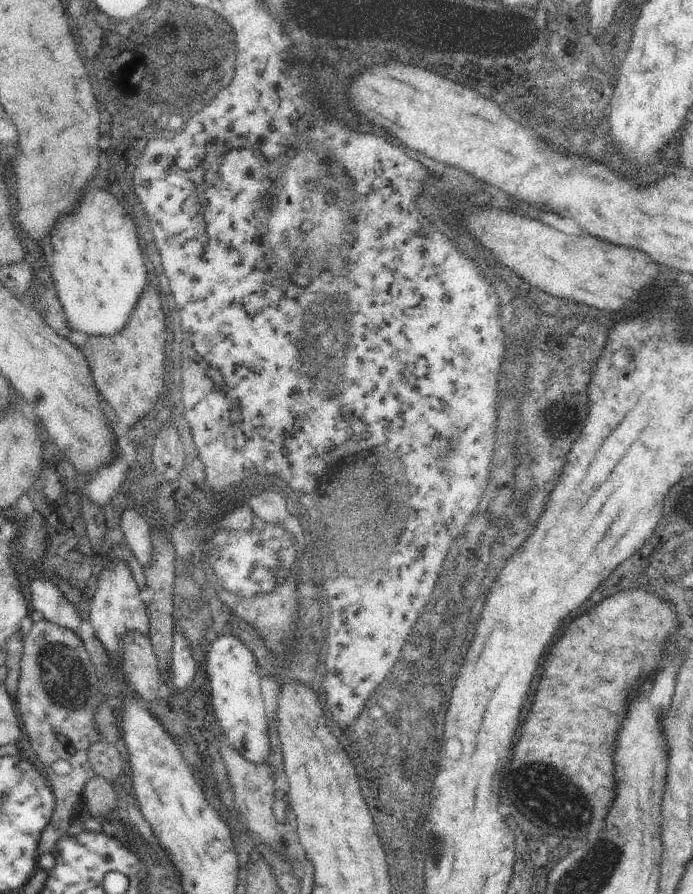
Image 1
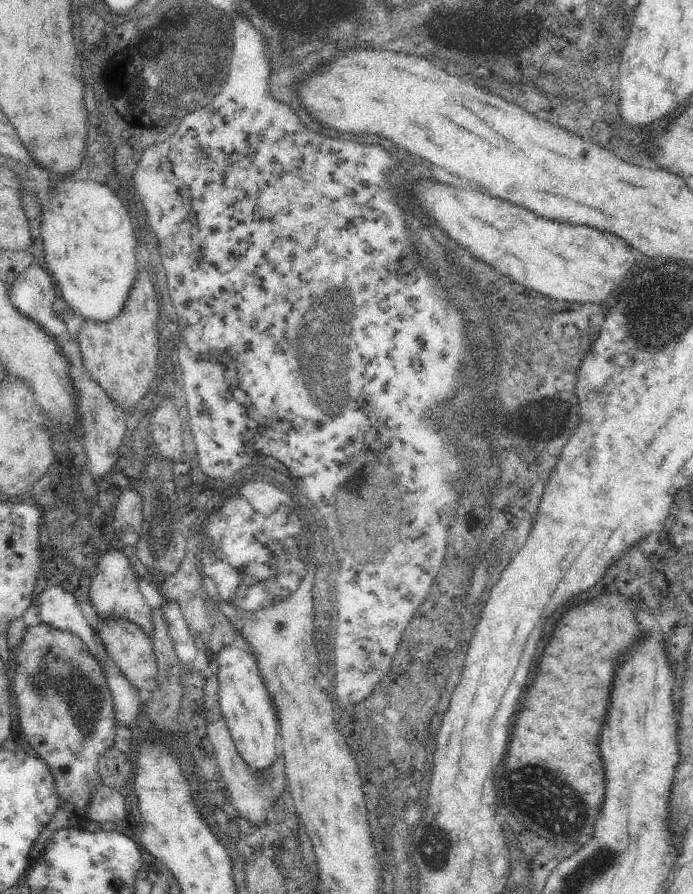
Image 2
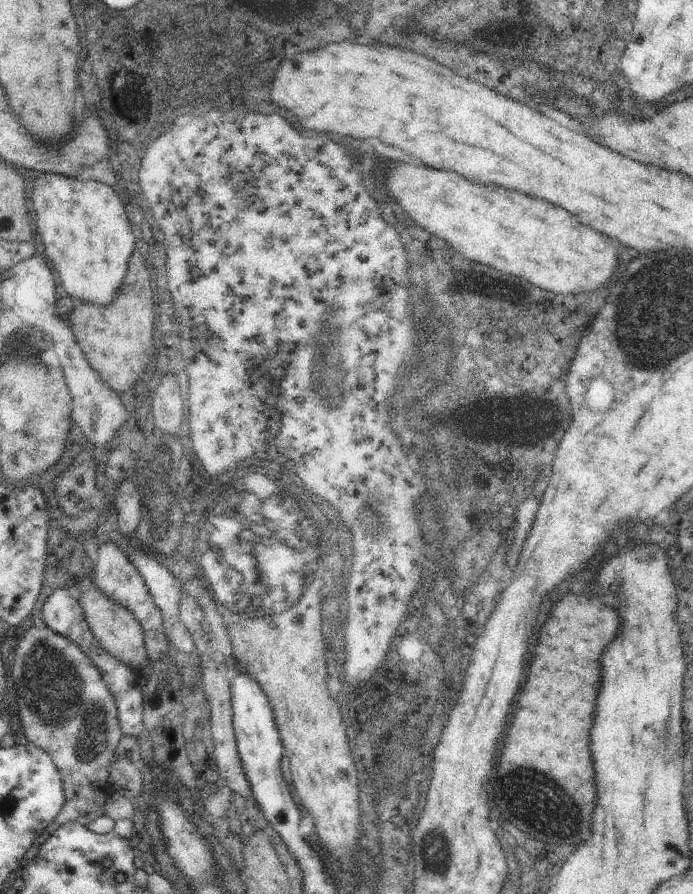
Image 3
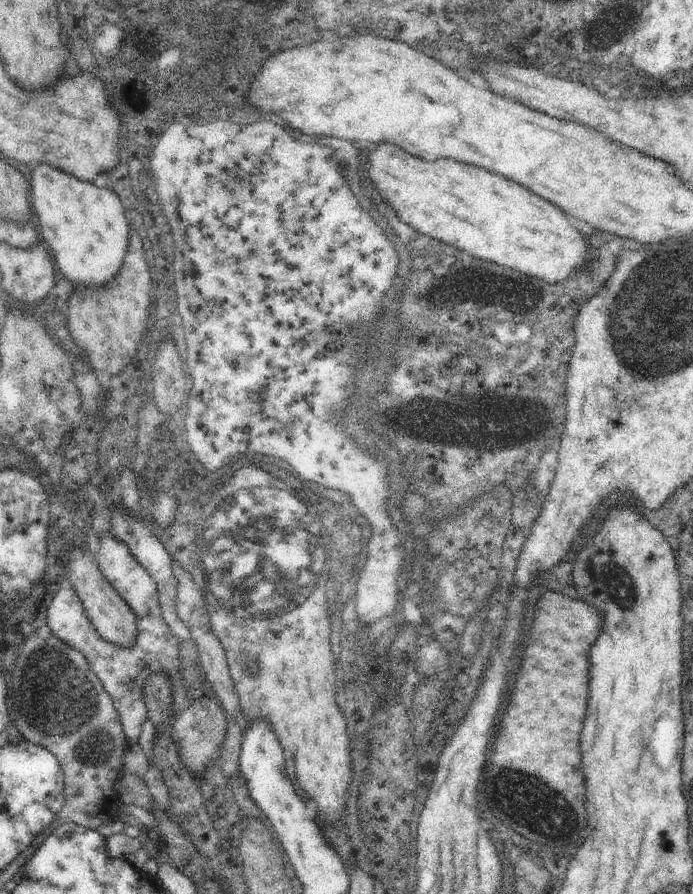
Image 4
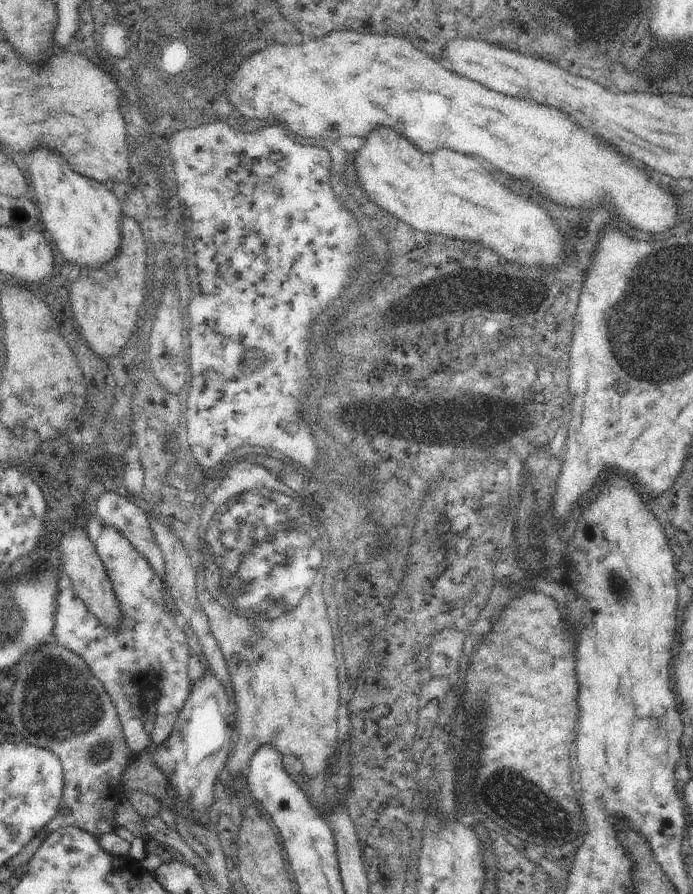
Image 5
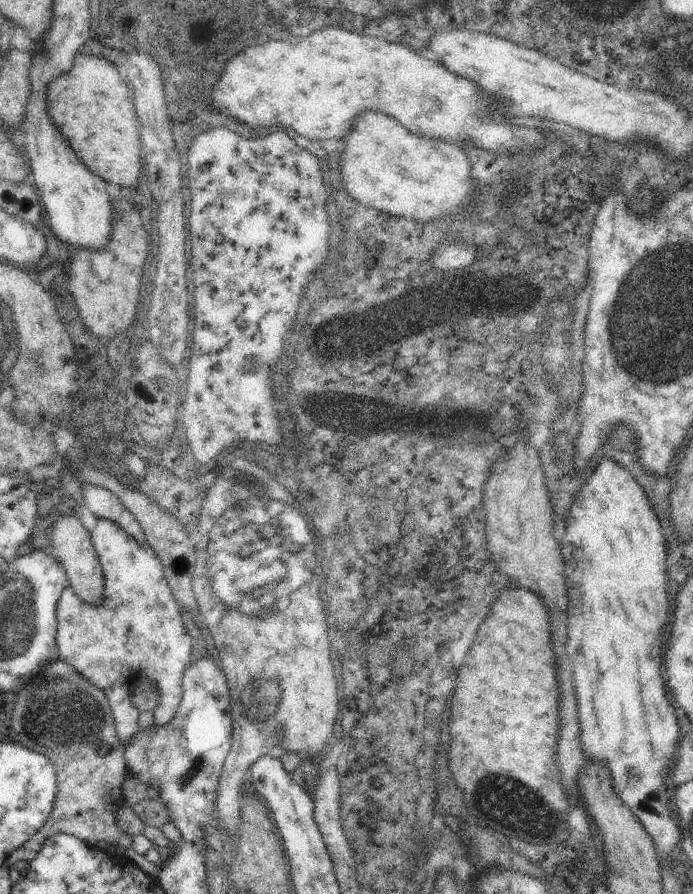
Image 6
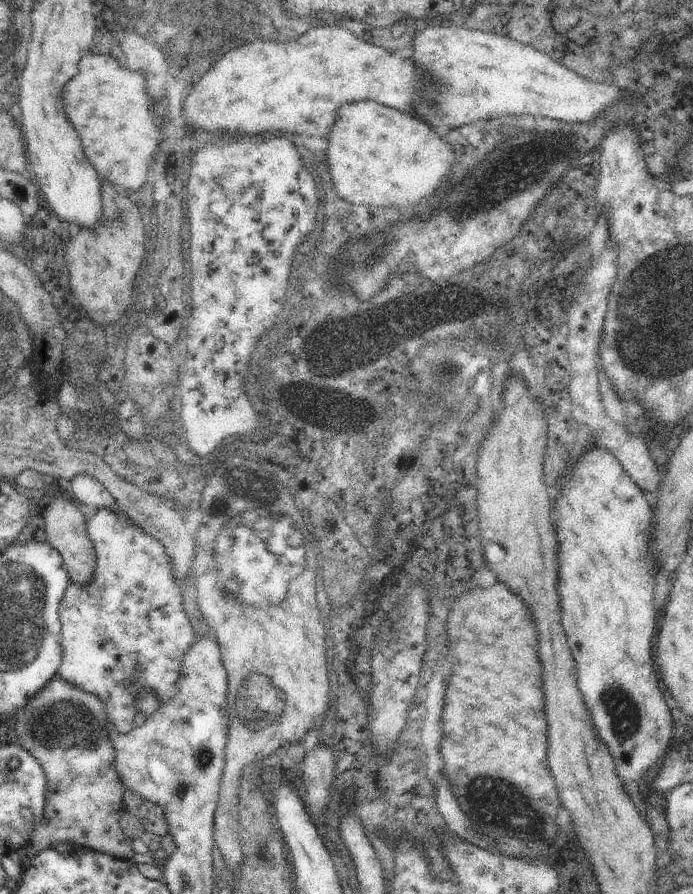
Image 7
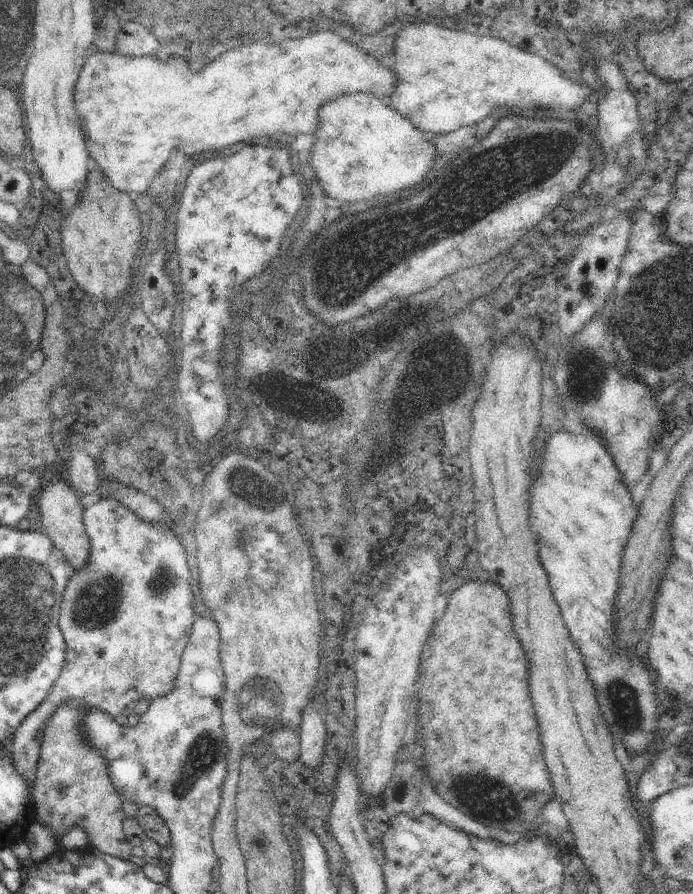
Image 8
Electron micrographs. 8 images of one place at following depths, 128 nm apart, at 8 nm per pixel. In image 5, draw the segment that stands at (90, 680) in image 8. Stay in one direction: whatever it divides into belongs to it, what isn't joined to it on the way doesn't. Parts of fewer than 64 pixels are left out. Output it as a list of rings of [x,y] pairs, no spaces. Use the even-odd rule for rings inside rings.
[[[103,523],[101,534],[94,542],[96,552],[102,559],[102,564],[106,569],[108,578],[112,582],[112,590],[116,594],[120,612],[122,612],[122,621],[116,628],[106,628],[104,624],[100,624],[87,608],[84,602],[76,594],[72,588],[66,588],[60,591],[60,596],[56,603],[56,612],[54,612],[54,636],[58,645],[76,652],[84,662],[90,667],[92,674],[102,682],[106,692],[113,700],[123,733],[126,739],[127,747],[133,755],[137,755],[144,750],[150,749],[152,744],[158,748],[160,744],[164,744],[164,740],[168,740],[168,736],[176,724],[176,719],[180,710],[190,694],[190,679],[188,679],[188,660],[190,660],[189,646],[187,638],[180,627],[176,625],[174,620],[175,613],[168,610],[168,593],[163,585],[163,579],[156,574],[156,571],[147,558],[144,558],[132,543],[118,530],[115,526]],[[156,686],[159,691],[158,698],[155,703],[155,730],[153,735],[149,735],[144,731],[142,719],[146,716],[149,707],[144,702],[144,690]]]

